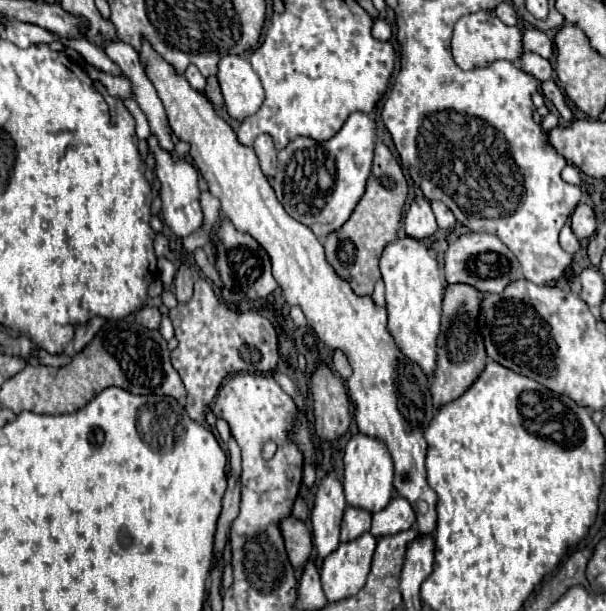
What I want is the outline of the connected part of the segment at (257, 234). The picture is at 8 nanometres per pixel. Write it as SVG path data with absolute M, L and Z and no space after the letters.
M143 37L139 61L149 81L157 87L171 131L191 145L193 163L205 177L211 195L221 201L225 217L231 219L239 231L249 233L269 253L273 277L283 289L285 299L289 305L299 305L303 309L315 335L327 347L341 349L347 355L353 367L353 375L347 381L347 393L355 405L357 427L361 433L377 437L387 445L395 467L393 485L397 493L409 499L413 511L417 513L419 533L433 533L437 521L437 495L427 483L427 443L423 437L423 431L435 413L429 377L415 361L407 359L393 341L393 335L387 329L387 309L377 307L371 297L353 293L351 285L341 279L325 259L323 245L317 241L313 231L289 217L283 205L277 201L267 177L261 171L253 147L239 143L235 131L215 113L209 99L195 91L189 81L179 75L159 53L155 53L149 41Z

